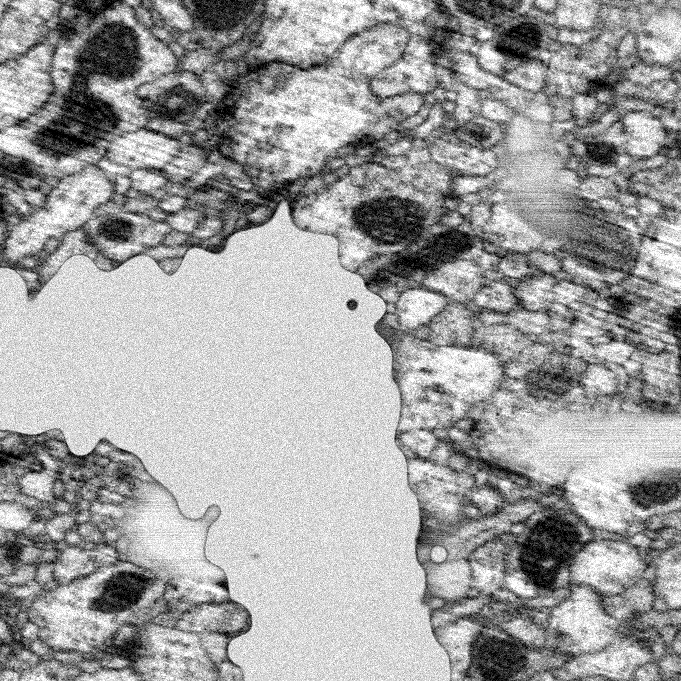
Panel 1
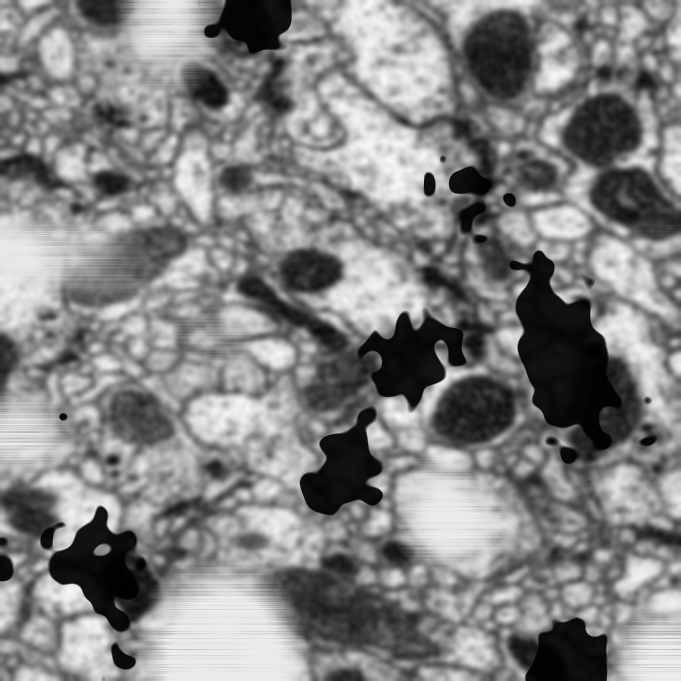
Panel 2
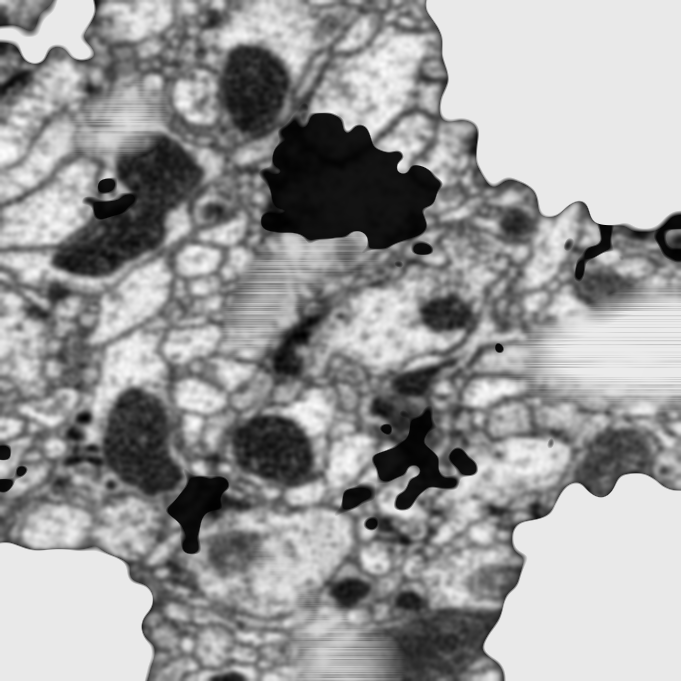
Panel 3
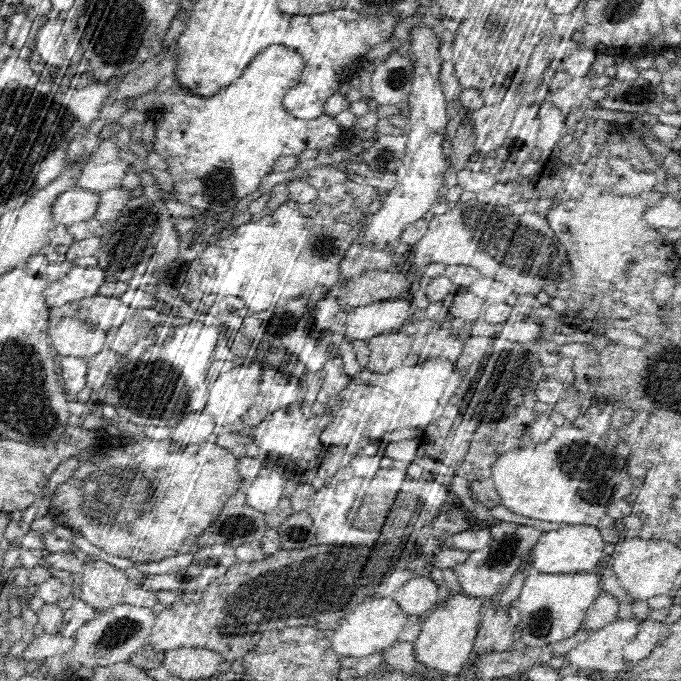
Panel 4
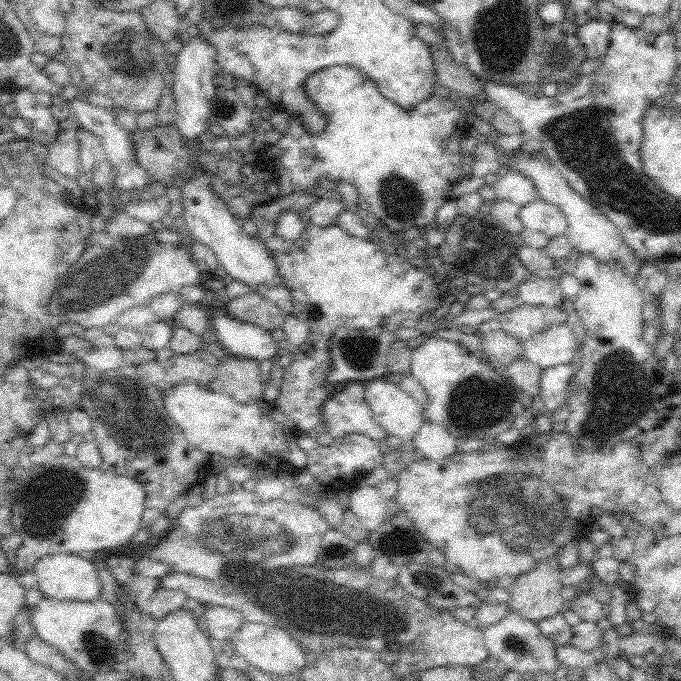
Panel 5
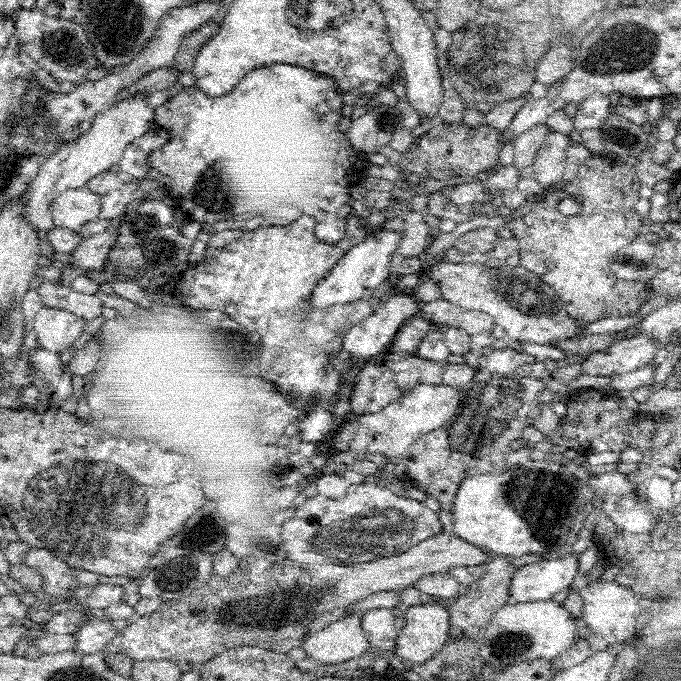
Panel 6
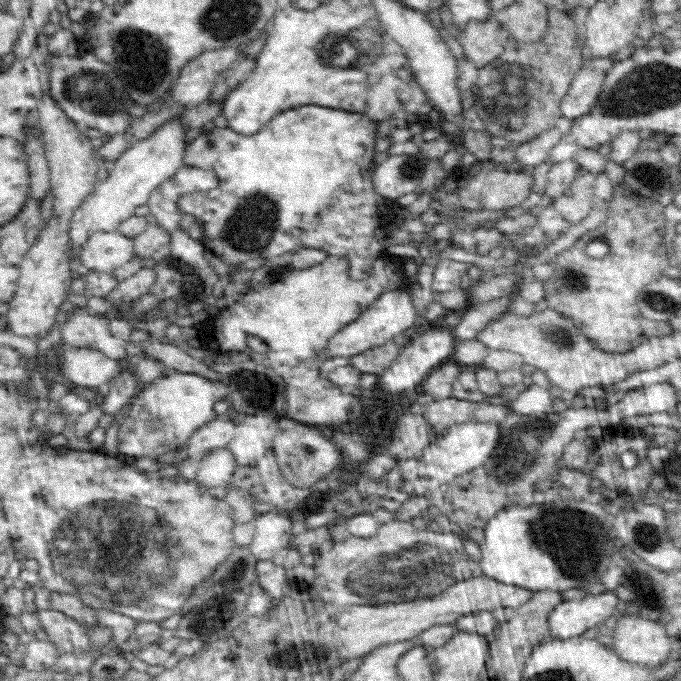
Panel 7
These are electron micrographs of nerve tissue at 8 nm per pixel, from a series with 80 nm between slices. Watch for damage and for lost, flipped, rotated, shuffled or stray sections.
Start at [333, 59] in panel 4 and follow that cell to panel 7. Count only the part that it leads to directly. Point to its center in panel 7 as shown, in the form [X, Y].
[287, 74]

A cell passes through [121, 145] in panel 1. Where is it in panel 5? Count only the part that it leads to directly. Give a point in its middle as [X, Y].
[542, 217]

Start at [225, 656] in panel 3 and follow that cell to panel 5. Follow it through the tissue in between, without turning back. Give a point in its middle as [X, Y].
[535, 596]

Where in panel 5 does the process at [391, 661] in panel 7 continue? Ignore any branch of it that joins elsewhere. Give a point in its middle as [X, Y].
[270, 649]

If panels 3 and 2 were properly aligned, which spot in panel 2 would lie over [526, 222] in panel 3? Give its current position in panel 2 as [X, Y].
[226, 179]

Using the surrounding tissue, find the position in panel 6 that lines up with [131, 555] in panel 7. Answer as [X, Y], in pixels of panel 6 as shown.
[100, 511]

